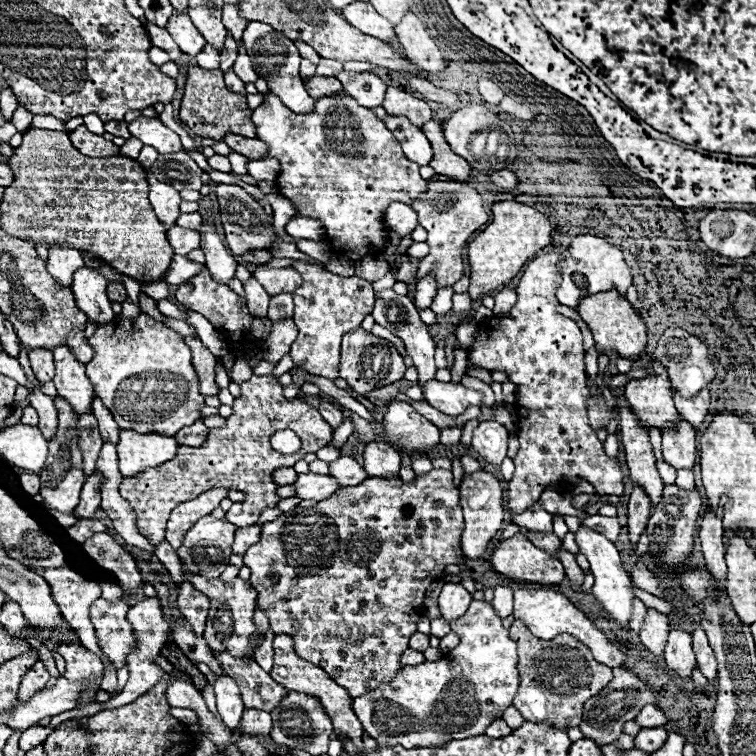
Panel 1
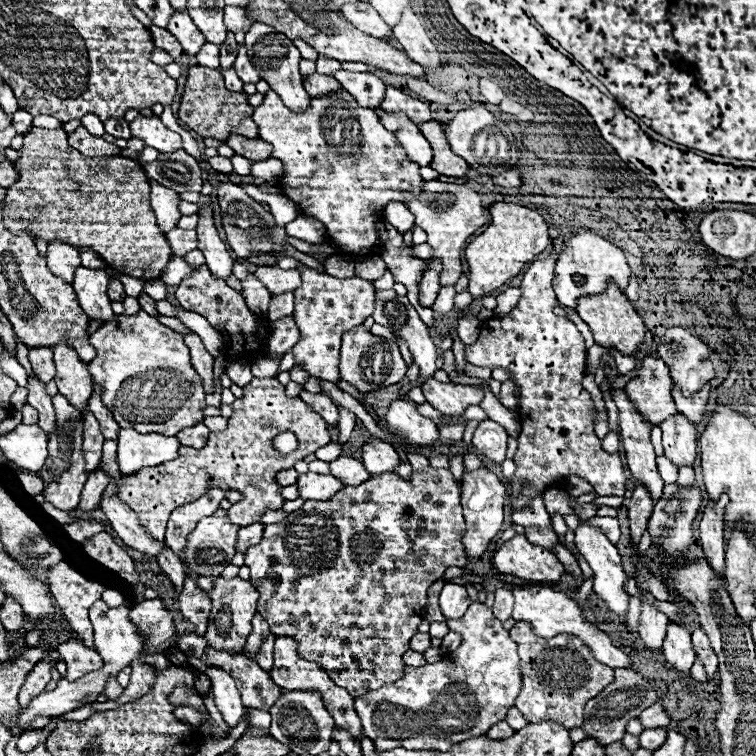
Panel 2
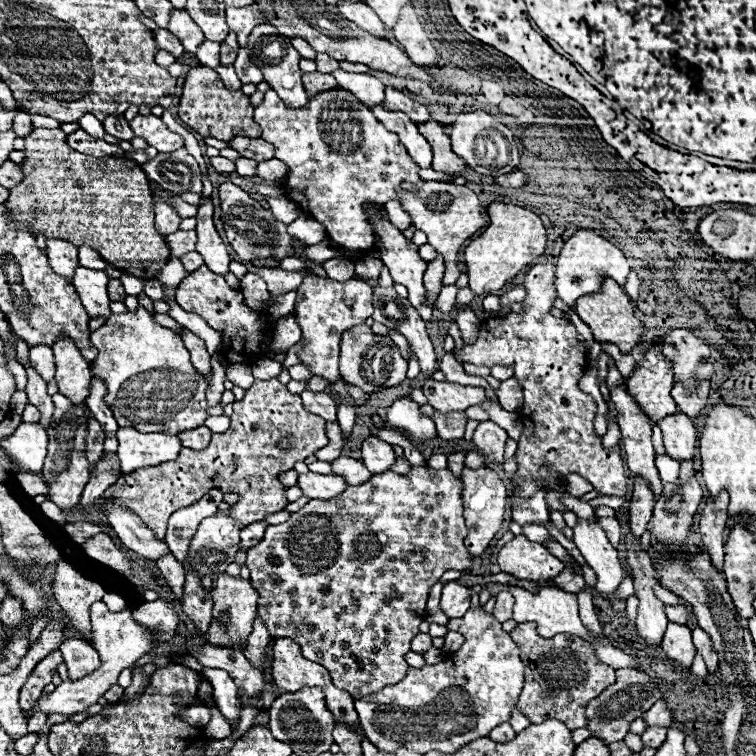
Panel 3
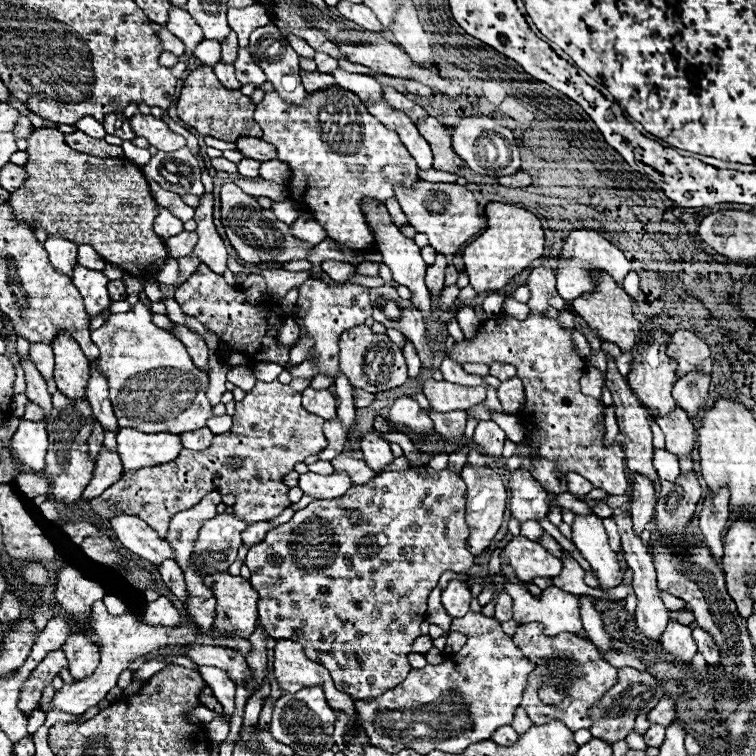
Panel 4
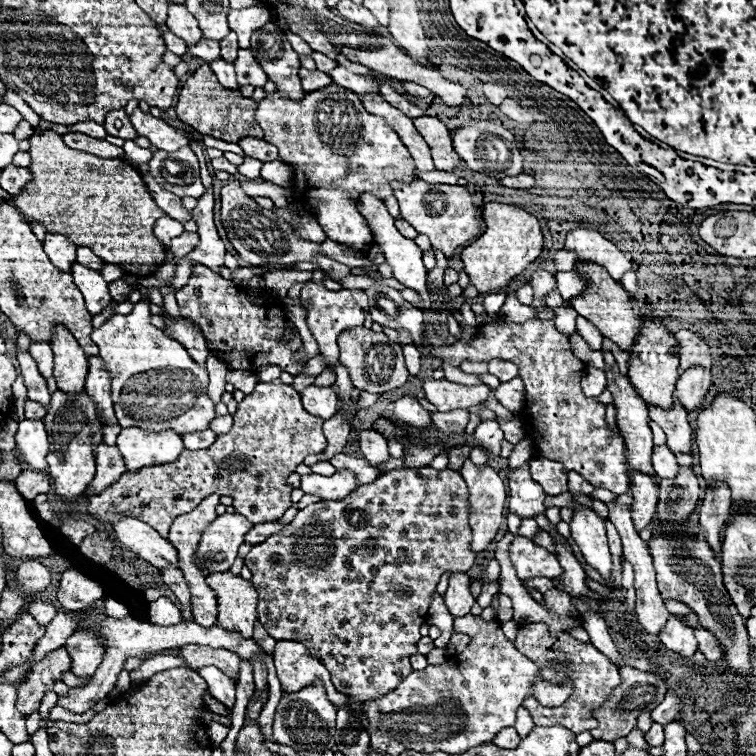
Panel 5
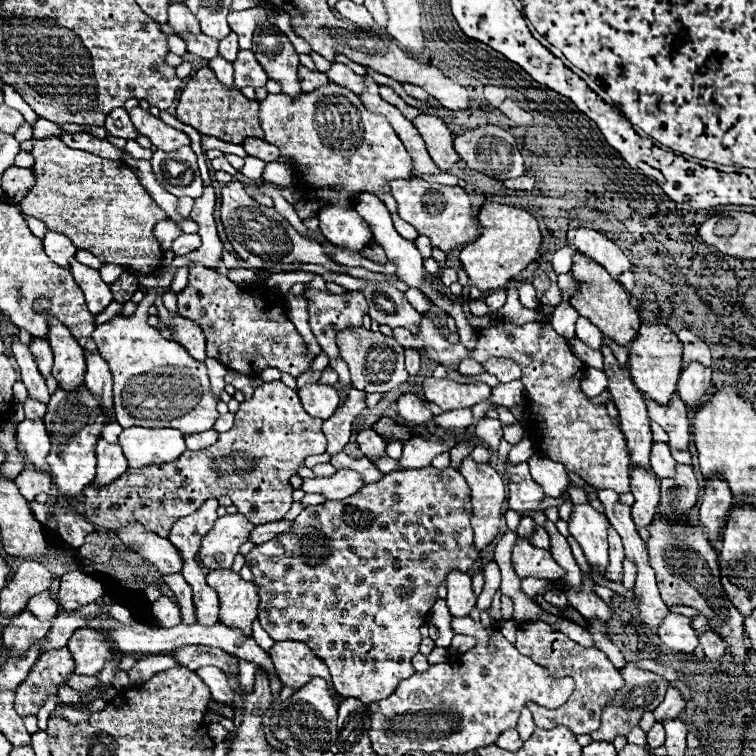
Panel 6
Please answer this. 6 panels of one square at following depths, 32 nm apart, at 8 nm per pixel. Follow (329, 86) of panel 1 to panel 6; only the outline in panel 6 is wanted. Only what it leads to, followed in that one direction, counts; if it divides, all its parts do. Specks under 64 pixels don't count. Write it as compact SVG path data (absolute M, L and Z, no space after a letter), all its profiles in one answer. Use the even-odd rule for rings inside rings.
M304 66L298 68L298 76L300 76L300 84L302 84L302 90L304 90L304 92L312 92L312 90L316 90L316 88L320 88L320 86L330 84L330 80L328 80L328 76L326 76L324 72L308 70L308 68L304 68Z

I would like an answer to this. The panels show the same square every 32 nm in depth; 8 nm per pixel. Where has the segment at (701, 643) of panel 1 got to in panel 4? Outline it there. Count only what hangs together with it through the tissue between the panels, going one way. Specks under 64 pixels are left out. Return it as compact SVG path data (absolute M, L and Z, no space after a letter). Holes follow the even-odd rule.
M694 628L694 642L698 646L698 652L706 658L706 664L710 668L714 668L720 660L720 654L718 654L718 648L714 646L714 640L708 632L704 632L702 628Z

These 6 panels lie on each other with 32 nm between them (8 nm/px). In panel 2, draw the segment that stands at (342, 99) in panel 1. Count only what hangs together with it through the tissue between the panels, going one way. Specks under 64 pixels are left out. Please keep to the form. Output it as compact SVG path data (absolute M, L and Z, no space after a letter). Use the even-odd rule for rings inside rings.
M268 90L262 106L254 108L252 120L258 124L258 138L272 144L272 156L282 160L284 174L278 180L282 194L296 202L296 208L304 216L312 216L326 226L328 238L336 248L342 248L344 254L358 260L380 246L378 220L388 202L404 202L404 192L418 196L424 188L420 178L420 166L404 156L396 136L388 132L372 108L362 108L348 92L332 92L332 96L320 96L312 100L308 112L292 112L282 104L282 100Z

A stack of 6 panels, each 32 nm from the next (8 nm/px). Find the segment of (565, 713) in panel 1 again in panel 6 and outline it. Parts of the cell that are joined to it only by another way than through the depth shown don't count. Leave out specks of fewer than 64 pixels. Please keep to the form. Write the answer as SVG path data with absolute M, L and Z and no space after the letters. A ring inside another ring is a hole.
M546 622L520 624L518 626L518 638L516 638L514 646L524 656L536 660L536 664L546 668L548 676L552 676L552 678L572 676L574 684L576 684L574 694L560 708L548 710L548 708L542 708L542 706L534 704L534 702L526 704L528 710L532 712L538 728L554 728L556 724L560 724L560 726L570 728L574 734L590 734L594 728L600 726L600 720L598 720L600 716L598 714L608 704L608 700L612 700L616 690L620 690L624 686L620 670L606 658L604 652L586 650L580 644L576 644L574 640L570 640L566 634L554 634Z

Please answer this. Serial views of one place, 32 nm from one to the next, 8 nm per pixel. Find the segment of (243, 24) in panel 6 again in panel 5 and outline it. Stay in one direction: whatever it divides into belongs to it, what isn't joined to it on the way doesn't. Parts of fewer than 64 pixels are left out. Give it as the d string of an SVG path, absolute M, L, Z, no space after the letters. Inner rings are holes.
M250 6L242 10L228 12L228 24L238 34L240 48L250 48L250 36L256 28L262 28L270 22L270 12L264 6Z

